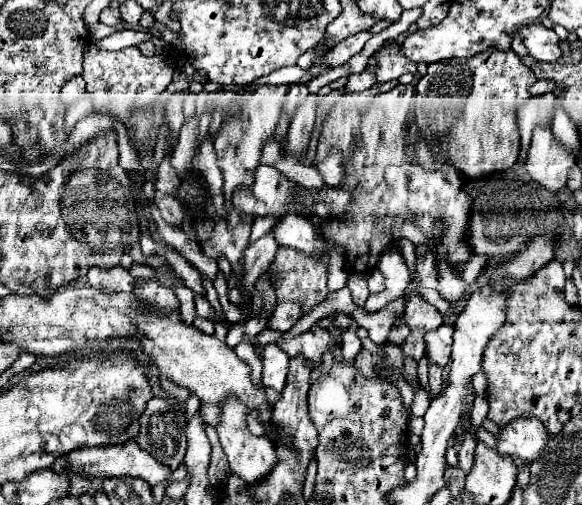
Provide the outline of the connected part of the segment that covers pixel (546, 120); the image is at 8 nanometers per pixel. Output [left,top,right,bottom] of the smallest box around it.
[517,93,553,163]

